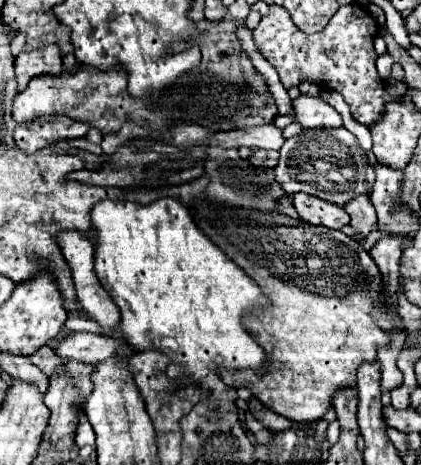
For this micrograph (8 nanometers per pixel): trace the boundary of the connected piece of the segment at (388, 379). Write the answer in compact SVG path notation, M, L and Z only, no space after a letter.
M399 332L397 336L393 336L391 346L383 350L383 356L381 356L381 390L383 392L389 392L403 382L403 376L395 366L395 360L399 356L399 350L403 348L403 342L405 342L405 332Z

